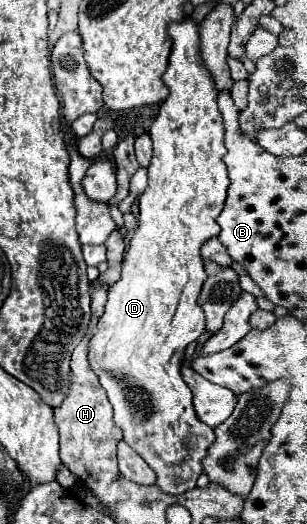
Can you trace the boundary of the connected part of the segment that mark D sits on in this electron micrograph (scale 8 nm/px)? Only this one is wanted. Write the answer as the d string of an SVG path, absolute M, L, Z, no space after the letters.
M184 16L182 22L172 22L168 26L168 34L172 34L174 40L170 64L162 76L168 86L168 98L162 102L148 130L154 142L154 156L148 166L150 182L140 196L138 228L124 254L122 278L108 290L106 310L88 352L90 368L108 392L110 404L114 406L114 422L122 428L124 442L128 442L128 446L156 472L156 486L166 494L184 494L196 488L196 478L202 474L202 458L210 442L214 442L214 430L198 420L192 406L192 390L180 374L184 348L198 340L206 328L204 312L198 306L198 296L206 280L200 246L204 240L220 234L216 218L224 206L228 188L226 164L222 162L226 154L224 120L216 106L218 90L200 56L198 26L200 24L192 16Z

